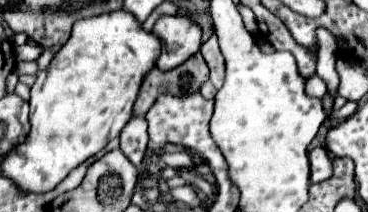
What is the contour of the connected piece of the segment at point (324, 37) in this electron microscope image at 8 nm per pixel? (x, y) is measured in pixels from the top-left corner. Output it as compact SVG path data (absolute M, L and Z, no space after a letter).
M317 29L317 35L319 35L321 49L318 51L316 74L327 83L329 93L337 95L340 80L337 71L335 71L335 61L337 61L335 53L337 51L335 51L333 35L329 35L327 29Z

